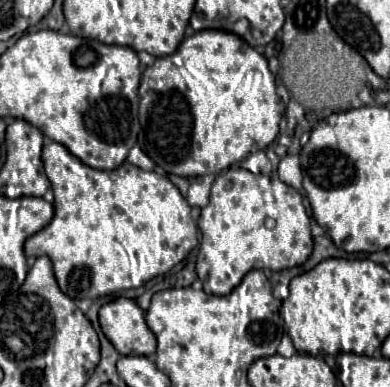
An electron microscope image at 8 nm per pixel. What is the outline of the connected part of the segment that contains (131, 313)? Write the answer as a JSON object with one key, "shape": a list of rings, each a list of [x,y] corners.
{"shape":[[[115,298],[99,308],[99,324],[107,340],[123,356],[151,356],[157,348],[155,334],[145,324],[145,314],[135,300]]]}

